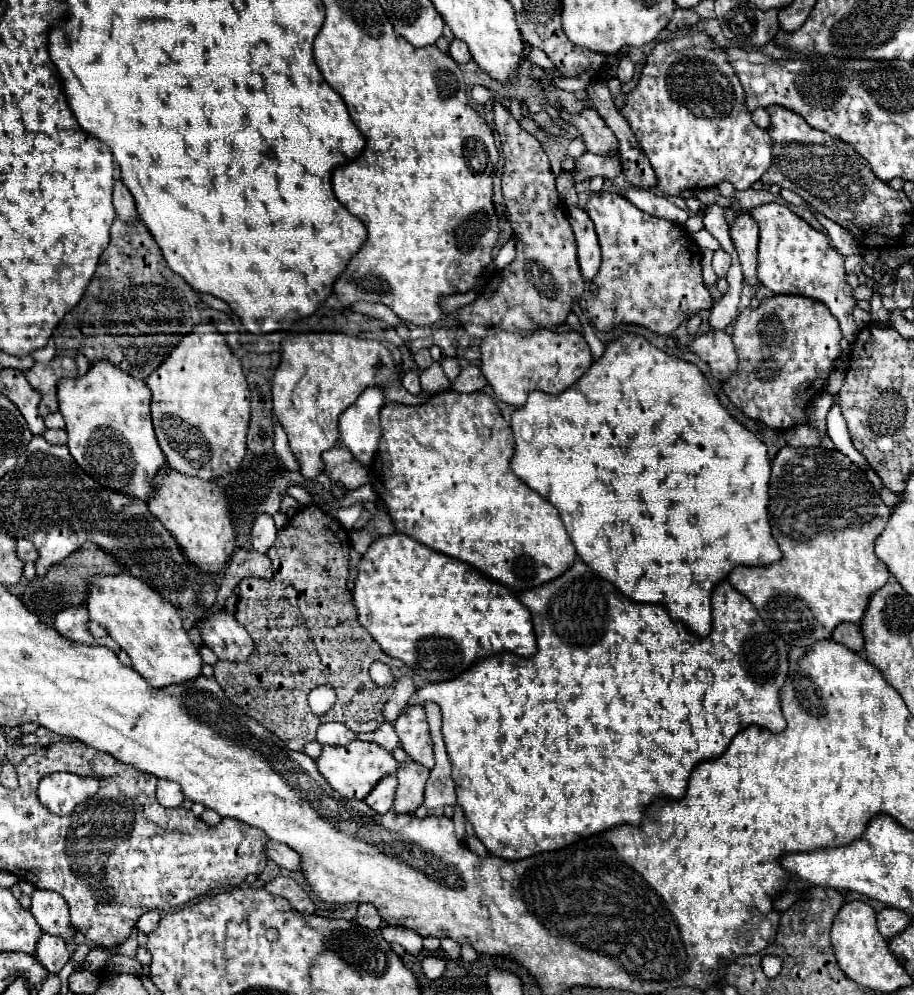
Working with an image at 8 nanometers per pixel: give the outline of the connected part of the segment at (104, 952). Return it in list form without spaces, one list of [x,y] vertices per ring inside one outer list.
[[[96,947],[92,949],[86,959],[80,963],[80,969],[88,969],[88,971],[102,971],[102,967],[106,965],[106,961],[112,957],[114,953],[110,949],[102,949],[102,947]]]

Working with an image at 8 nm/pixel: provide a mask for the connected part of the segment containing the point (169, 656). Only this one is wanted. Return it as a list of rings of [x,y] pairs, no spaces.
[[[130,573],[94,577],[88,585],[86,601],[90,619],[104,625],[110,637],[130,655],[132,667],[152,687],[178,685],[202,675],[202,657],[188,639],[182,617],[176,607],[170,607],[156,591]]]

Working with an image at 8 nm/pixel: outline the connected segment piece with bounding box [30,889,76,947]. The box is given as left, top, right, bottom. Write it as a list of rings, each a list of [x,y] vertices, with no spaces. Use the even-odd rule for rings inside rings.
[[[34,891],[32,893],[32,907],[30,907],[34,919],[42,927],[44,933],[58,935],[66,943],[74,947],[74,937],[76,929],[72,927],[70,913],[68,913],[68,903],[60,893],[54,891]]]

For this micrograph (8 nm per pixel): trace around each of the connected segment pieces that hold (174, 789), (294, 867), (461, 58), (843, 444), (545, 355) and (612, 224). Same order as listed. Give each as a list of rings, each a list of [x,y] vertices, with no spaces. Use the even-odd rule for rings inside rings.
[[[159,779],[156,787],[156,798],[164,807],[180,807],[184,793],[176,781]]]
[[[270,839],[270,841],[266,841],[264,849],[266,849],[266,857],[270,861],[274,861],[276,865],[280,865],[284,869],[290,869],[290,871],[300,871],[300,855],[294,853],[290,847]]]
[[[454,39],[450,43],[450,57],[456,61],[456,63],[468,63],[472,59],[470,51],[468,51],[468,45],[460,39]]]
[[[834,405],[830,409],[830,413],[828,413],[828,427],[826,427],[826,431],[828,431],[828,437],[834,441],[834,445],[836,445],[836,449],[840,453],[844,453],[846,457],[850,457],[862,471],[870,469],[870,465],[864,461],[862,453],[858,453],[854,449],[852,439],[850,439],[850,433],[848,433],[848,427],[846,427],[846,421],[844,421],[838,405]]]
[[[538,329],[530,333],[488,331],[482,343],[482,375],[492,385],[496,397],[508,405],[522,407],[530,391],[558,395],[574,385],[592,365],[588,343],[578,333],[554,333]]]
[[[604,191],[594,193],[590,197],[586,211],[594,221],[600,249],[602,249],[602,265],[598,275],[592,279],[592,283],[598,287],[598,293],[586,297],[586,309],[596,329],[600,329],[602,333],[608,333],[612,331],[612,325],[632,323],[632,325],[646,327],[658,335],[670,335],[692,313],[712,307],[714,301],[706,285],[702,283],[702,267],[700,267],[702,249],[694,243],[694,239],[690,237],[690,231],[684,225],[648,215],[638,207],[634,207],[622,195],[604,193]]]

